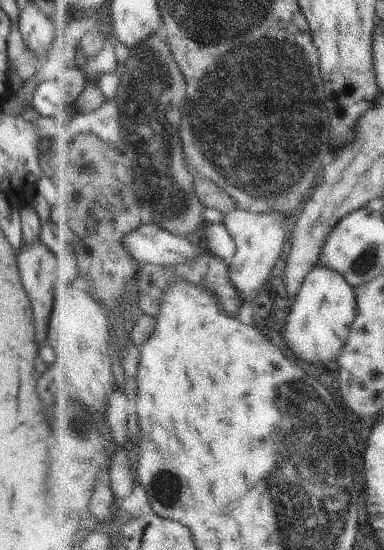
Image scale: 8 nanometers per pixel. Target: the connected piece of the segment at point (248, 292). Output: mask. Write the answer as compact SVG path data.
M240 208L225 214L224 222L238 243L237 255L230 259L231 279L243 295L243 303L253 305L252 301L259 297L261 289L269 281L273 269L277 267L277 263L283 255L287 239L292 235L294 222L287 219L287 215L281 211L262 214L259 210L252 212Z

